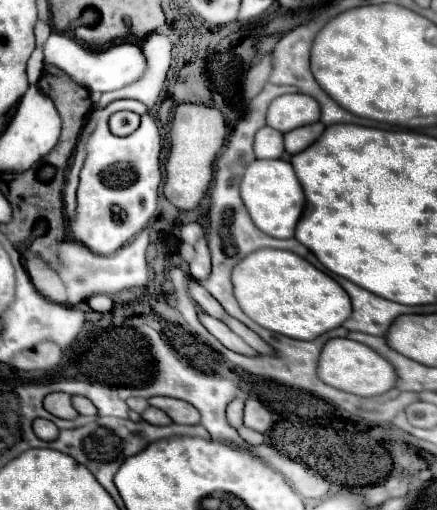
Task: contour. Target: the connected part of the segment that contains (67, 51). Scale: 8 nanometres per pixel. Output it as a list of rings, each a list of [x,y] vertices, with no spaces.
[[[56,30],[50,34],[50,38],[44,44],[44,62],[66,72],[76,84],[100,94],[118,90],[122,86],[136,82],[138,78],[142,78],[142,74],[146,70],[146,58],[138,44],[126,42],[126,44],[118,44],[118,46],[112,46],[102,52],[90,52],[90,50],[82,48],[80,44],[76,44],[70,36],[56,32]]]

